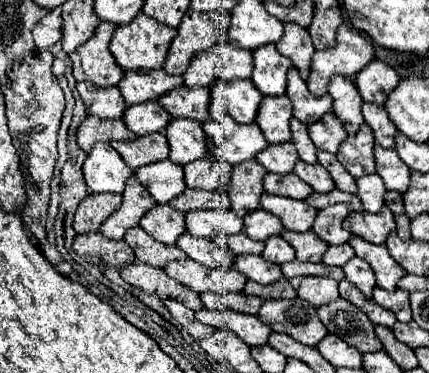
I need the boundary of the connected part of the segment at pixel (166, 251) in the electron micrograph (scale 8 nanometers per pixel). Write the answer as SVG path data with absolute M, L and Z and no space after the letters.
M140 226L130 228L130 232L126 232L124 236L126 244L134 250L136 260L150 264L154 268L164 268L168 262L172 260L186 260L188 256L178 250L176 246L164 246L160 242L156 242L150 234L146 234Z

